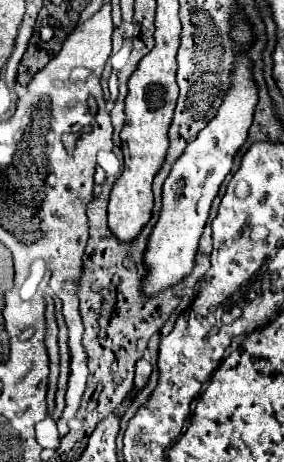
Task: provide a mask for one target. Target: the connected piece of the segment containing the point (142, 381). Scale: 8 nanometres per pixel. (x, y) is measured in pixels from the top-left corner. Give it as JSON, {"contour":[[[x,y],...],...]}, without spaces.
{"contour":[[[139,359],[139,361],[137,361],[137,369],[135,369],[135,383],[133,383],[133,391],[131,391],[129,399],[135,399],[135,395],[137,395],[137,393],[147,385],[151,371],[153,371],[153,367],[151,367],[151,363],[149,363],[147,359]]]}

